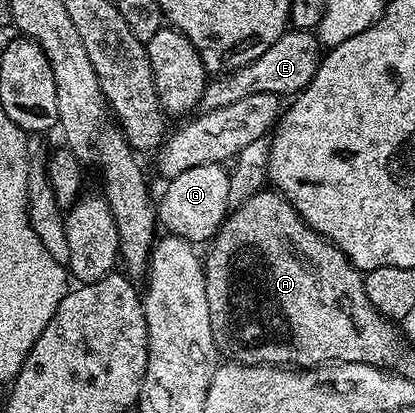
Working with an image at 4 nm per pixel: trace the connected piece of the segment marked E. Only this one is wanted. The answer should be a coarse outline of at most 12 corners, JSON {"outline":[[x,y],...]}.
{"outline":[[308,30],[286,33],[256,60],[211,77],[203,111],[244,96],[297,96],[323,47]]}

